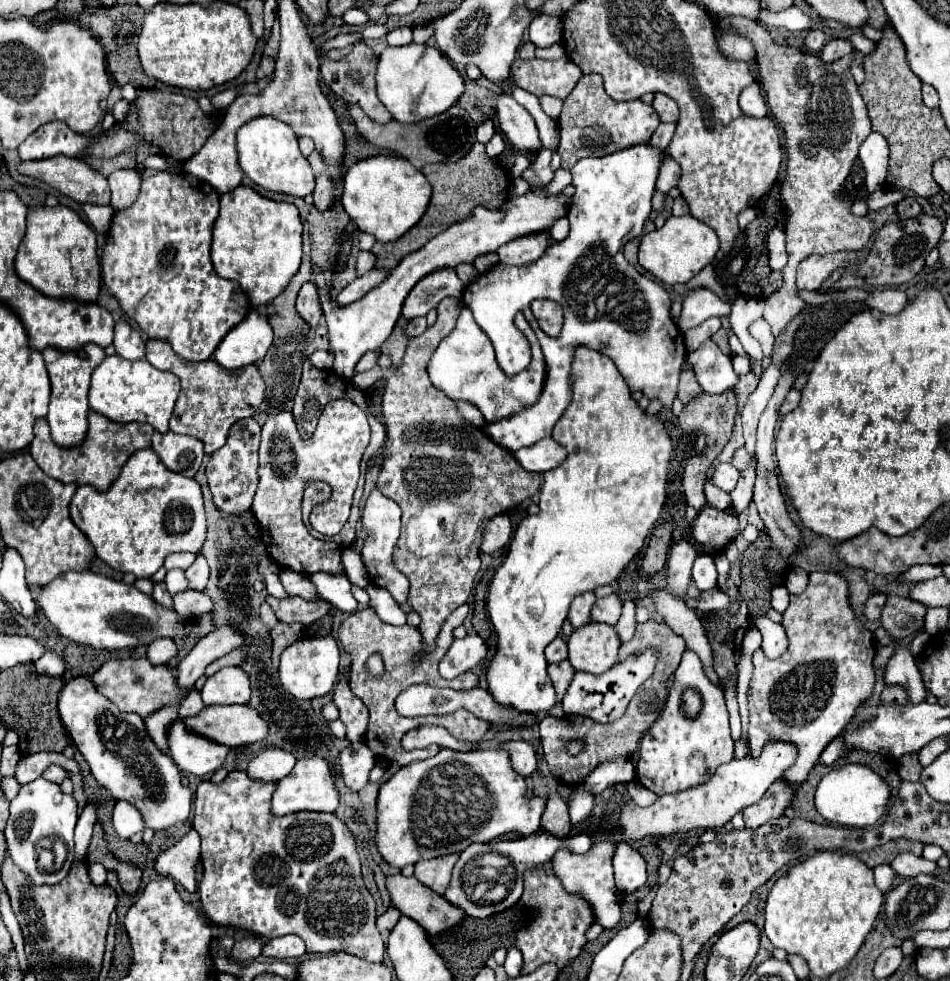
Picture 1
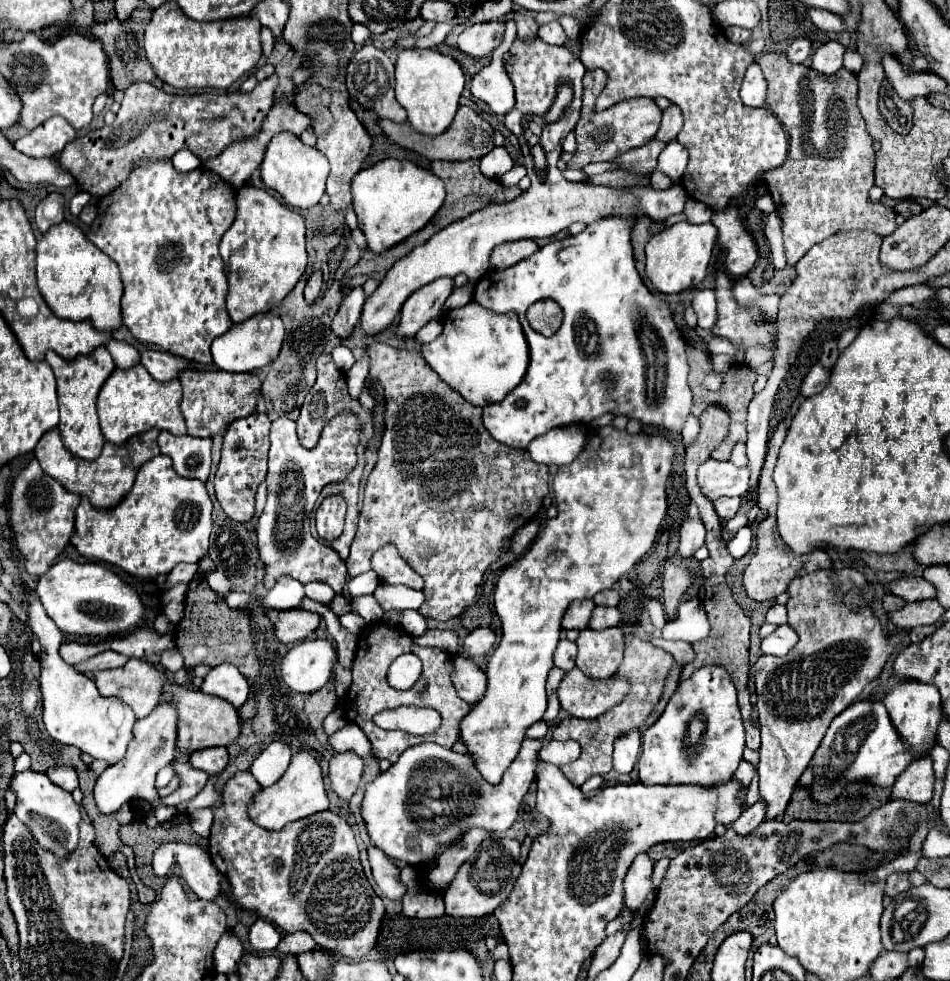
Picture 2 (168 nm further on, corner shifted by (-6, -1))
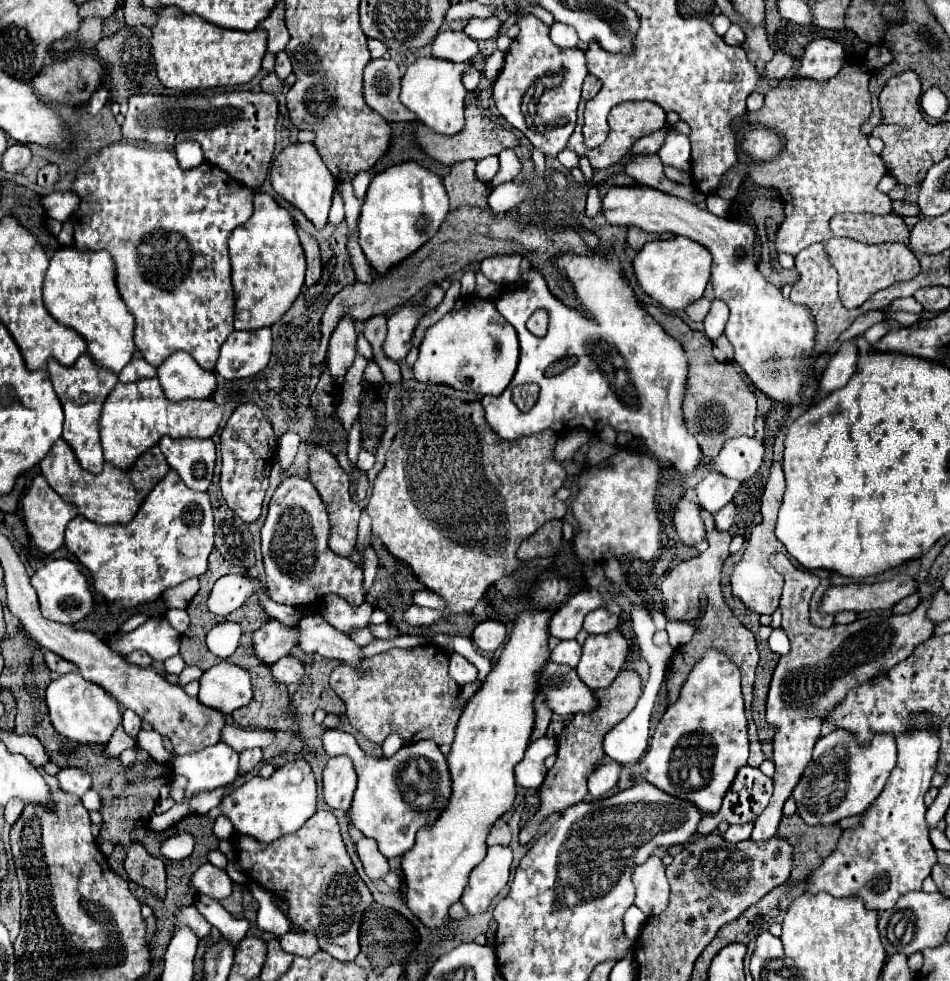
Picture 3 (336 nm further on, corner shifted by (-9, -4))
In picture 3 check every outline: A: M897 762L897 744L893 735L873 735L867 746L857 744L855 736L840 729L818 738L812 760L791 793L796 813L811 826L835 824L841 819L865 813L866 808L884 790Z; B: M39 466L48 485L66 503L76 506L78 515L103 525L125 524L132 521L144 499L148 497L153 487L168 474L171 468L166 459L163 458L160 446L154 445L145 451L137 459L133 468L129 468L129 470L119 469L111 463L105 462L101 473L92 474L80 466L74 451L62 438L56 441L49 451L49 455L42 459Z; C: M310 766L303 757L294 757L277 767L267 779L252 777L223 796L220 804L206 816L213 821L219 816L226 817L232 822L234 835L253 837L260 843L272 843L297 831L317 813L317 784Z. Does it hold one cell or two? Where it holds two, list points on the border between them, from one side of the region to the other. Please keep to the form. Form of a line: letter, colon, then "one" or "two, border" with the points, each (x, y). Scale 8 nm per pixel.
A: one
B: one
C: one

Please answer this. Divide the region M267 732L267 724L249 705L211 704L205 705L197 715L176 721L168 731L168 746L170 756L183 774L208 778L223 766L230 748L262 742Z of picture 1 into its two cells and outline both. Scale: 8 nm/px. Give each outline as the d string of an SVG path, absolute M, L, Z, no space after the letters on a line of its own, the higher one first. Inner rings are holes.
M205 705L201 713L182 719L184 730L197 734L200 738L207 738L209 741L224 745L230 748L241 748L250 743L262 742L268 732L267 724L249 705Z
M178 720L168 731L170 756L177 768L199 777L210 777L223 766L230 747L200 738L197 734L184 730L182 720Z

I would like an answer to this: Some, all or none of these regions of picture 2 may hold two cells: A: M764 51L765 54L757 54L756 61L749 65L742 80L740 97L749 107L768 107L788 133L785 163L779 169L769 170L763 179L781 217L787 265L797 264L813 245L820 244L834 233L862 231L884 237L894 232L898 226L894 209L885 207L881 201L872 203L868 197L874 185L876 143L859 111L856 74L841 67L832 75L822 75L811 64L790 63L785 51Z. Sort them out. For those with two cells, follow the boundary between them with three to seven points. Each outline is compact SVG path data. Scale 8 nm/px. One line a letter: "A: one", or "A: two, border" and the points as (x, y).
A: two, border (754, 62), (760, 67), (766, 84), (766, 106)

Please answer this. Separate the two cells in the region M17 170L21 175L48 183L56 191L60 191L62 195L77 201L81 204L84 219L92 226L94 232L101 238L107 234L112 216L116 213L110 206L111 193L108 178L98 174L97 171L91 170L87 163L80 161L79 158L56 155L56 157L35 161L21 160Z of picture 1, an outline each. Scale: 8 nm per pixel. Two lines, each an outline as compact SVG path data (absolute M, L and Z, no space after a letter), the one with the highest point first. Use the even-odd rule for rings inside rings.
M56 155L56 157L35 161L21 160L17 170L21 175L48 183L56 191L60 191L62 195L70 197L79 204L92 203L93 205L110 206L111 193L108 178L91 170L91 167L88 167L87 163L80 161L79 158Z
M83 203L80 207L83 211L84 219L92 226L94 232L101 238L105 236L108 232L112 216L116 211L113 211L111 206L99 206L92 203Z

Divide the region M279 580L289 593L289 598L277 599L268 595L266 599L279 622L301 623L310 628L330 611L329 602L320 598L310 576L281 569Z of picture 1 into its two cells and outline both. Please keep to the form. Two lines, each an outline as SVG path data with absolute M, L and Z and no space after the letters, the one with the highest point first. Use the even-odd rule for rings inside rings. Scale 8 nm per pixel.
M281 569L279 580L281 580L289 596L300 597L308 601L320 598L319 592L310 576L296 574L296 571Z
M268 595L266 602L273 609L275 617L283 623L301 623L310 628L330 611L329 602L324 599L305 600L300 597L289 596L285 599L277 599Z

